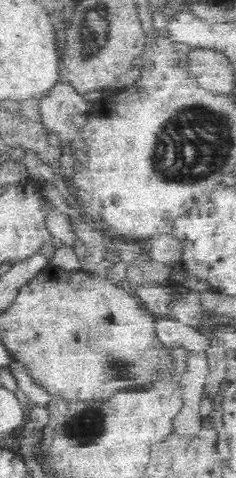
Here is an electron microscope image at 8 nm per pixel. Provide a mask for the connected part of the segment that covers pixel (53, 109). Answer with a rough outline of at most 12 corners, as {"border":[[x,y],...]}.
{"border":[[68,81],[38,102],[39,126],[68,143],[88,105]]}

